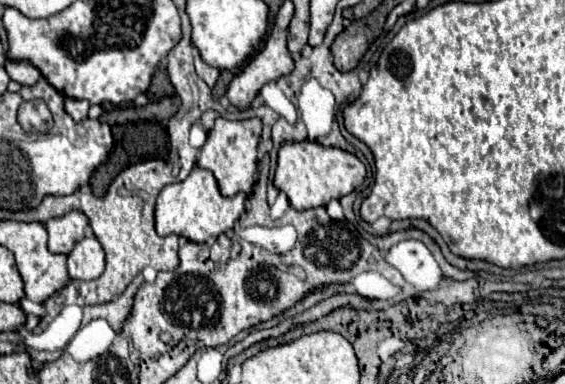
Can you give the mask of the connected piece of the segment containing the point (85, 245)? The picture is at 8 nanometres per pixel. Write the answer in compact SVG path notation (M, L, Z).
M97 238L79 240L67 254L67 270L73 280L95 280L103 274L105 254Z

